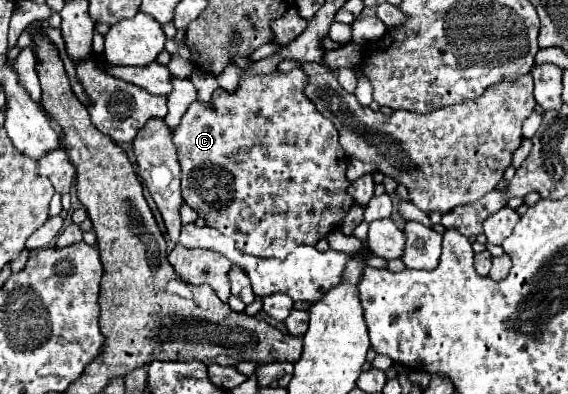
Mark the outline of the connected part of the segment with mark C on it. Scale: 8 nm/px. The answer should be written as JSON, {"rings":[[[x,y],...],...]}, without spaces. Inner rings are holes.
{"rings":[[[293,69],[285,75],[281,73],[269,73],[269,75],[255,75],[255,77],[243,77],[235,93],[227,93],[225,89],[217,89],[213,93],[211,105],[203,105],[195,101],[187,113],[181,119],[181,125],[173,133],[173,143],[177,147],[177,157],[181,163],[181,189],[183,189],[183,199],[185,203],[199,213],[199,217],[213,229],[217,229],[223,235],[229,235],[235,239],[237,249],[243,253],[249,253],[253,257],[275,257],[275,259],[285,259],[297,245],[315,245],[319,239],[327,237],[331,231],[339,229],[341,221],[345,219],[347,211],[353,205],[353,199],[347,193],[349,181],[345,177],[347,163],[345,161],[345,151],[339,145],[337,129],[329,119],[325,119],[315,105],[305,97],[303,87],[307,83],[307,75],[301,69]]]}

